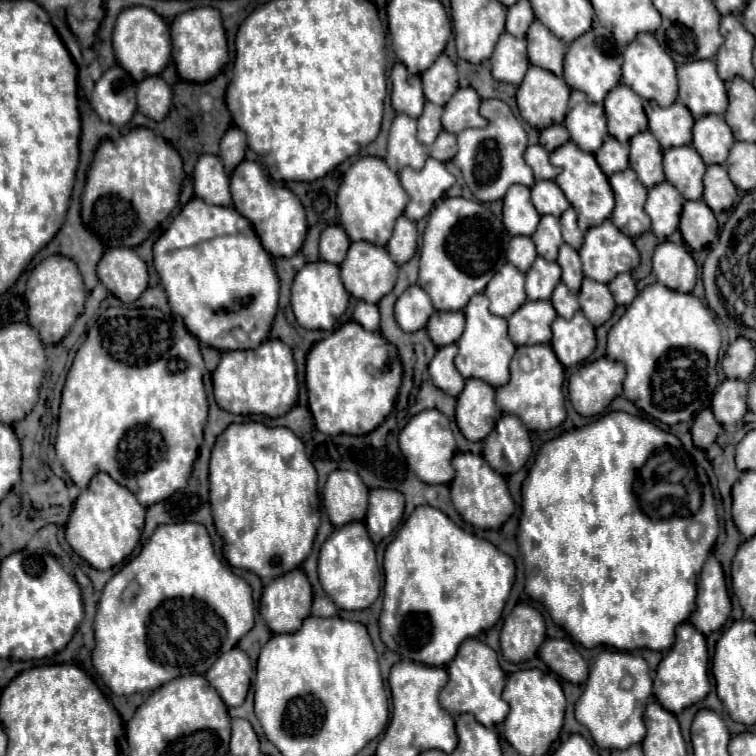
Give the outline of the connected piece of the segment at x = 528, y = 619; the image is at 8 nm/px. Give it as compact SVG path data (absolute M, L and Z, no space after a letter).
M518 603L504 619L500 631L500 649L506 661L520 663L532 659L546 639L542 615L532 607Z

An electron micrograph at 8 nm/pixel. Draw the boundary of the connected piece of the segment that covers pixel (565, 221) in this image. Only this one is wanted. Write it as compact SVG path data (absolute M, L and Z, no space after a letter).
M570 207L564 211L564 215L560 217L560 223L562 223L562 237L564 241L574 247L574 249L580 249L582 247L582 241L584 241L584 233L578 229L578 223L576 223L576 211Z

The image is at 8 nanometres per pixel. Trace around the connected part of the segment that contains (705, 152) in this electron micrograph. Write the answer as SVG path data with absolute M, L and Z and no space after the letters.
M704 115L694 121L692 147L700 153L706 165L712 165L712 163L722 165L734 141L736 139L728 123L724 123L722 115Z

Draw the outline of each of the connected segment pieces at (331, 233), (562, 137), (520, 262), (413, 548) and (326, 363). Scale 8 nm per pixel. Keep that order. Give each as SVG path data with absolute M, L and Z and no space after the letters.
M330 225L320 235L320 259L340 265L348 251L348 235L340 225Z
M550 125L550 127L546 127L546 129L540 131L540 145L542 145L548 153L554 151L556 147L568 143L568 141L570 141L570 139L568 139L568 131L566 131L564 125Z
M518 235L518 237L512 237L510 239L510 245L508 245L508 261L516 267L516 269L520 269L522 273L526 273L528 271L528 267L534 263L534 259L536 259L536 247L534 247L534 243L532 243L532 239L530 237L522 237L522 235Z
M416 507L384 553L384 601L378 619L382 643L402 659L432 667L448 665L464 639L480 635L500 619L514 583L514 571L512 557L498 551L490 541L466 533L436 507Z
M348 321L338 327L330 337L318 341L306 357L306 387L308 387L308 405L314 417L316 427L326 435L366 435L376 429L392 411L398 387L402 381L402 363L400 357L378 331L364 331L360 323Z

